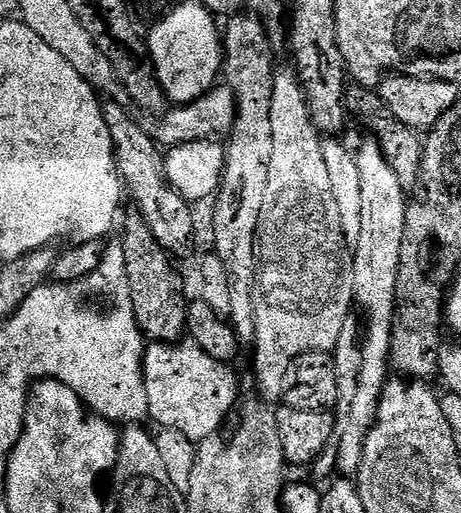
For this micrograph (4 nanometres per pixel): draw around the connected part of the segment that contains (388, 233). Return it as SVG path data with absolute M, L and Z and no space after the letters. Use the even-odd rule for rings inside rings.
M369 137L369 140L355 151L359 171L359 185L362 189L362 221L360 222L359 243L353 251L353 297L358 308L365 310L369 318L369 324L363 327L362 349L362 371L359 373L358 388L355 394L355 401L351 402L351 409L344 420L339 431L339 438L336 440L337 468L342 476L356 476L357 470L363 461L363 449L365 438L377 420L377 410L381 404L381 394L386 383L391 378L391 356L393 353L393 316L397 309L397 274L399 273L399 249L403 245L405 209L407 206L407 188L402 185L397 176L397 170L389 162L376 138Z

